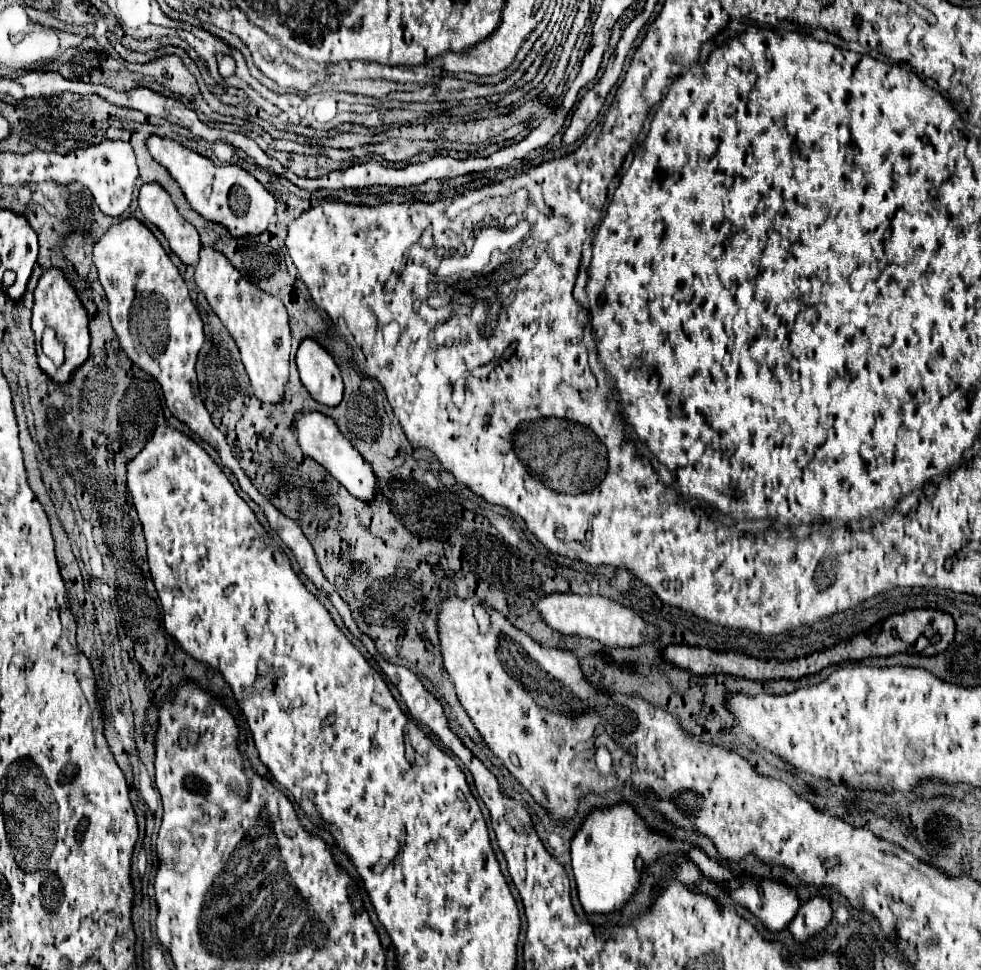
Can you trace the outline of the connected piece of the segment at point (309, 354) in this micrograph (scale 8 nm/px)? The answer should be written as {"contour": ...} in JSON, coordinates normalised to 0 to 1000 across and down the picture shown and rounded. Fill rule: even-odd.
{"contour":[[[312,347],[306,354],[302,376],[306,382],[306,391],[318,411],[334,420],[343,420],[349,413],[351,397],[347,380],[324,352]]]}

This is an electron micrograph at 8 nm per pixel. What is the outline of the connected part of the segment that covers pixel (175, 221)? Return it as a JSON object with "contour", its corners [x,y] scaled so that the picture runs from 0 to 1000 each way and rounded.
{"contour":[[[151,189],[143,193],[141,213],[147,224],[157,230],[173,251],[173,257],[190,273],[202,271],[204,261],[204,242],[196,230],[192,230],[175,209],[175,203],[161,191]]]}

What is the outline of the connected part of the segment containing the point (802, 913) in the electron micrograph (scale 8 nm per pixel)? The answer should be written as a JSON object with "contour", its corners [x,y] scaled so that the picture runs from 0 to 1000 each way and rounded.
{"contour":[[[826,925],[820,929],[805,952],[805,960],[813,972],[824,972],[848,947],[848,933],[842,925]]]}

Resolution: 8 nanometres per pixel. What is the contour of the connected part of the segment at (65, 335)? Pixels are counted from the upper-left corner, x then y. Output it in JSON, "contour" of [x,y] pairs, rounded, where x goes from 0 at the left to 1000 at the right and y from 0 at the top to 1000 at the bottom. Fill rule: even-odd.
{"contour":[[[49,277],[45,279],[45,284],[39,290],[37,302],[35,302],[35,327],[33,327],[33,339],[37,345],[37,368],[39,368],[39,376],[41,380],[55,393],[55,395],[69,395],[71,387],[90,370],[90,356],[92,356],[92,343],[90,343],[90,323],[86,319],[86,314],[82,312],[80,304],[75,302],[75,296],[71,294],[71,290],[63,284],[61,277]],[[51,335],[57,341],[59,352],[65,354],[67,358],[67,366],[65,366],[65,374],[61,376],[61,380],[55,378],[53,370],[47,368],[43,364],[41,349],[43,349],[43,341],[45,337]]]}

